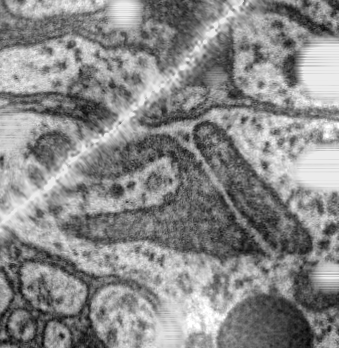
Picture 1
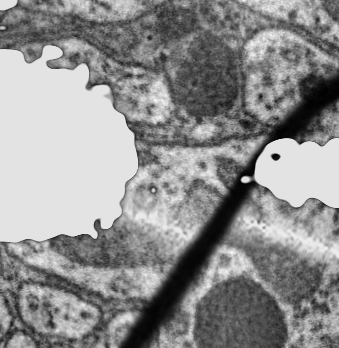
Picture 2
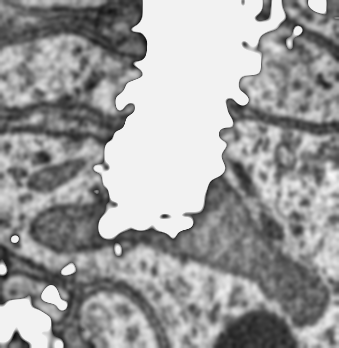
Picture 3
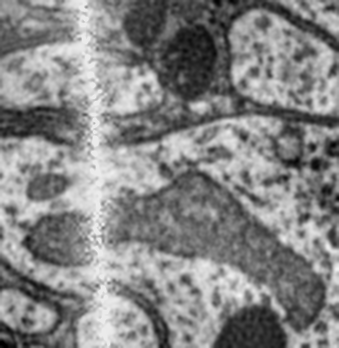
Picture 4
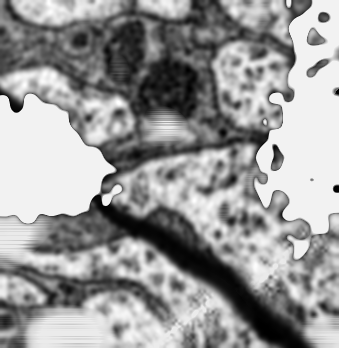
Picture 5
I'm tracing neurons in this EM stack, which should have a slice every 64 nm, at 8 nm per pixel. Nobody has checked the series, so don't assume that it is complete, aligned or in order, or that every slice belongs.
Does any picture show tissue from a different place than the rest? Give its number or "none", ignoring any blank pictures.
none

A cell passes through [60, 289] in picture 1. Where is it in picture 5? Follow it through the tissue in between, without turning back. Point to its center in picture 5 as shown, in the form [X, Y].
[15, 290]

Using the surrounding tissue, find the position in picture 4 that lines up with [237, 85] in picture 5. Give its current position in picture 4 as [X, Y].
[252, 58]

